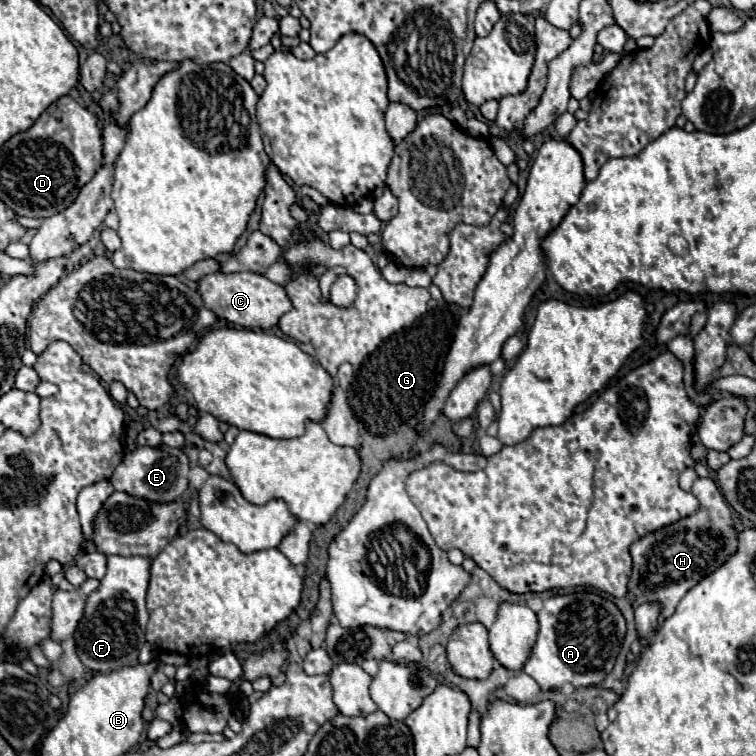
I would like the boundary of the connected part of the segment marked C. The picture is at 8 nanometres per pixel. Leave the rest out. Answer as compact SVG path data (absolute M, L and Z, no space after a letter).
M238 272L238 274L208 274L198 280L198 292L204 300L204 304L216 312L220 318L248 328L248 330L268 330L278 324L278 320L290 312L292 304L290 298L286 296L284 286L270 282L266 276L254 274L254 272Z

